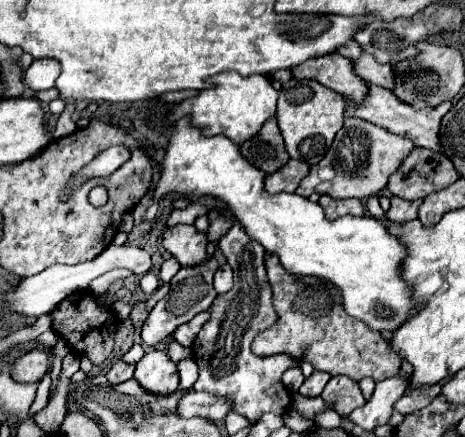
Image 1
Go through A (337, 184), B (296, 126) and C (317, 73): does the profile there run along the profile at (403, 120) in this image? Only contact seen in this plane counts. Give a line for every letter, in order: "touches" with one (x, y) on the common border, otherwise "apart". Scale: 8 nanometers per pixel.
A: touches (383, 128)
B: touches (344, 107)
C: touches (364, 97)

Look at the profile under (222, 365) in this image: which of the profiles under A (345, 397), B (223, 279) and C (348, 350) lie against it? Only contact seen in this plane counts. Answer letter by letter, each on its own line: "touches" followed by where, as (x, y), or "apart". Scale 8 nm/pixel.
A: apart
B: touches (232, 279)
C: touches (273, 308)

